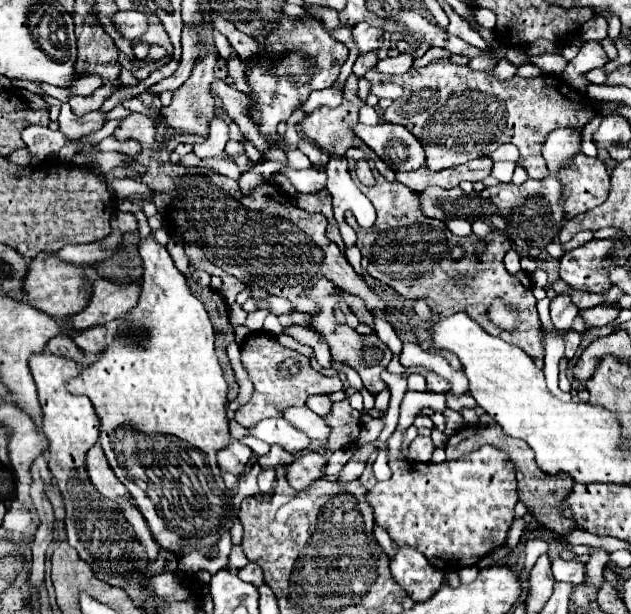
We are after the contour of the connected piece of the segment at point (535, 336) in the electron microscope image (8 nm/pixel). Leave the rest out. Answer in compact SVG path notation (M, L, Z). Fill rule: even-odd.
M377 172L377 200L375 200L375 210L377 210L377 222L373 228L361 228L355 222L355 216L351 212L345 214L347 224L355 230L357 234L357 248L361 254L369 260L367 272L371 278L391 286L395 292L399 292L407 300L429 300L429 308L435 314L441 316L451 316L455 312L467 312L485 332L503 338L509 344L519 346L525 350L531 358L543 358L543 340L539 340L541 332L541 322L537 316L535 308L535 298L531 294L533 282L529 274L519 272L511 276L505 266L503 266L503 256L511 250L511 242L505 234L499 230L493 230L485 238L479 238L475 234L467 238L459 238L451 234L445 226L445 222L427 218L421 212L421 202L419 196L405 188L403 184L389 184L379 172ZM481 240L485 242L485 250L481 256L477 256L475 242ZM455 246L463 246L467 250L467 258L455 262L451 260L449 252ZM499 298L507 306L513 306L519 312L519 324L515 326L513 332L507 332L499 326L495 326L489 320L489 306L491 302Z

